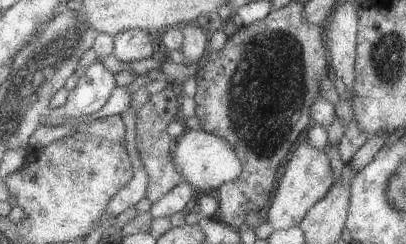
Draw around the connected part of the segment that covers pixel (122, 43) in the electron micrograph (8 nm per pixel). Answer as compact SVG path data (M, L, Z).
M129 29L115 35L115 53L114 56L124 62L132 62L152 56L150 34L145 30Z

